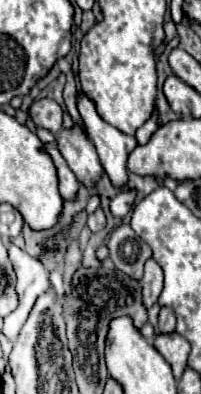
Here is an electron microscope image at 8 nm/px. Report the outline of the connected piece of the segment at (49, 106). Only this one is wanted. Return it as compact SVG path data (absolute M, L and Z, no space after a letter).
M38 99L30 105L30 119L36 127L58 135L62 129L62 107L52 99Z

